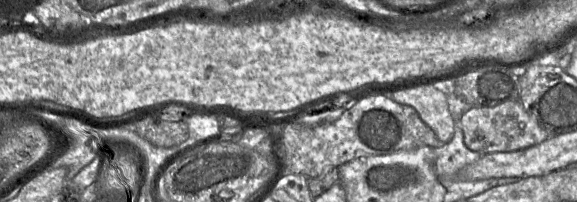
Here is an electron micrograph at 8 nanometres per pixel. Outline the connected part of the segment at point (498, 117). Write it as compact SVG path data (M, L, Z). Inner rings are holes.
M456 94L447 95L449 111L454 119L461 116L466 147L480 154L511 152L537 145L549 136L547 131L526 112L519 100L510 100L494 107L474 107Z

